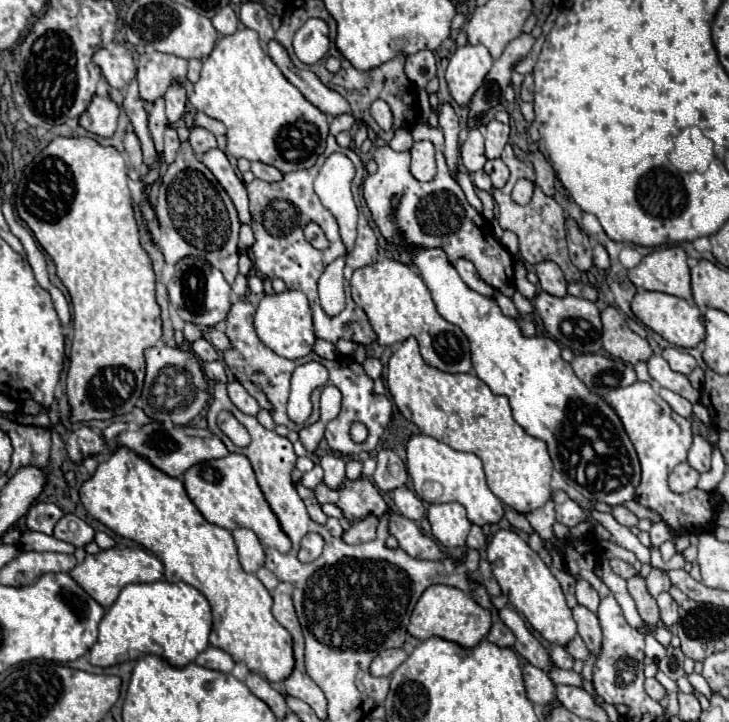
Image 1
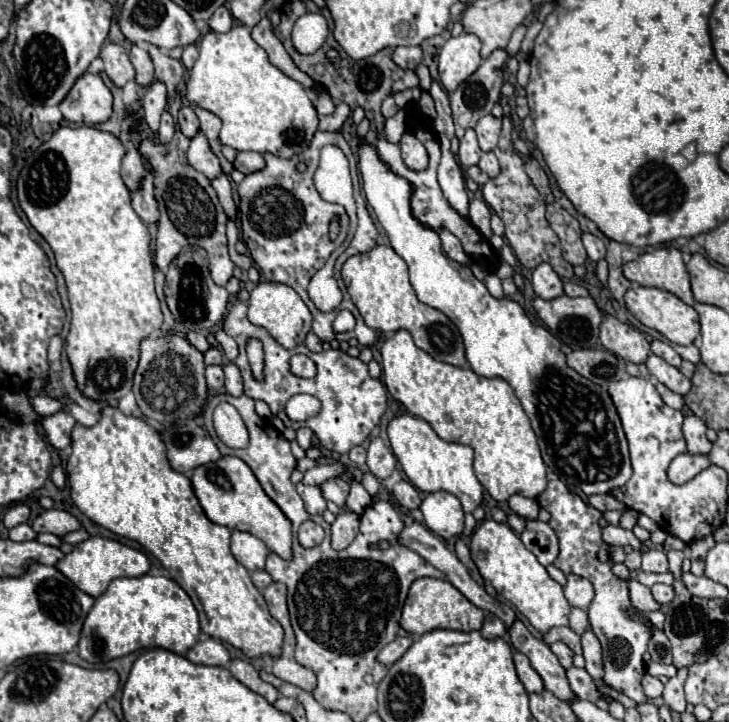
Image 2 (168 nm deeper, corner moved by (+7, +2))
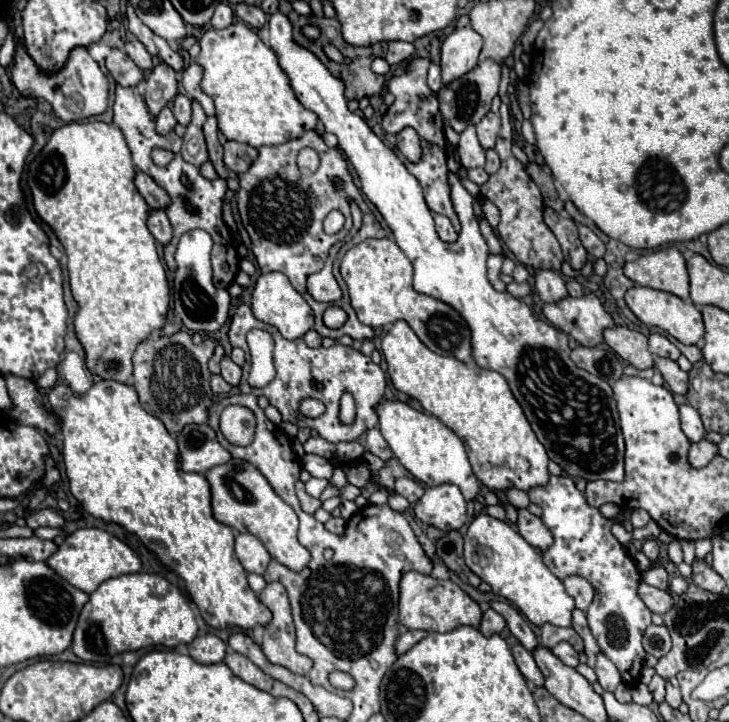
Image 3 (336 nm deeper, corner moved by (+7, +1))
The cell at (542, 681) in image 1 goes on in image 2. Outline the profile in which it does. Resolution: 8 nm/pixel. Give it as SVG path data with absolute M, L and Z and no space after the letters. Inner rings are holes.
M514 652L514 664L516 664L516 672L520 682L524 684L524 688L528 692L542 692L544 684L542 678L538 676L538 672L530 666L530 660L522 654L522 652Z

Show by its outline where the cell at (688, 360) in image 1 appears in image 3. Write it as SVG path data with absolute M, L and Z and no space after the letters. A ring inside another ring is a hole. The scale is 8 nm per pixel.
M652 333L648 337L648 345L650 345L650 353L656 355L656 357L668 357L672 361L678 361L680 357L680 351L674 343L670 343L666 337L658 335L658 333Z

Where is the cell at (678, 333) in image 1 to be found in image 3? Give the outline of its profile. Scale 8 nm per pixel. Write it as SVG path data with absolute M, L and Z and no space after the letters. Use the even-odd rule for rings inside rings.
M632 287L626 293L626 303L630 307L630 311L646 325L654 325L666 333L670 333L674 339L678 339L684 345L696 345L700 341L700 337L704 335L704 323L702 323L702 315L700 311L692 305L682 301L680 297L666 293L666 291L656 291L650 287Z

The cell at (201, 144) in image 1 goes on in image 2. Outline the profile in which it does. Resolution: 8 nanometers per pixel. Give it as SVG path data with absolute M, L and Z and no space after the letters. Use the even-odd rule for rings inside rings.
M182 106L180 108L180 112L178 112L178 124L180 124L182 134L188 136L188 138L192 138L194 132L198 132L200 124L198 124L198 118L196 118L192 106Z

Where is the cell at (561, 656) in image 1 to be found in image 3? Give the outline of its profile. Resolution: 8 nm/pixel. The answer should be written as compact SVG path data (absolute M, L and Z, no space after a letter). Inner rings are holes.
M558 643L552 647L552 653L568 667L578 667L578 653L568 645L568 643Z

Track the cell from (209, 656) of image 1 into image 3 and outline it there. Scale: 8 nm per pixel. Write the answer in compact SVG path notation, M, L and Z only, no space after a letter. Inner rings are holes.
M208 633L202 637L196 637L190 645L188 645L188 655L198 661L198 663L222 663L224 655L226 655L226 643L222 639L218 639L216 635Z

